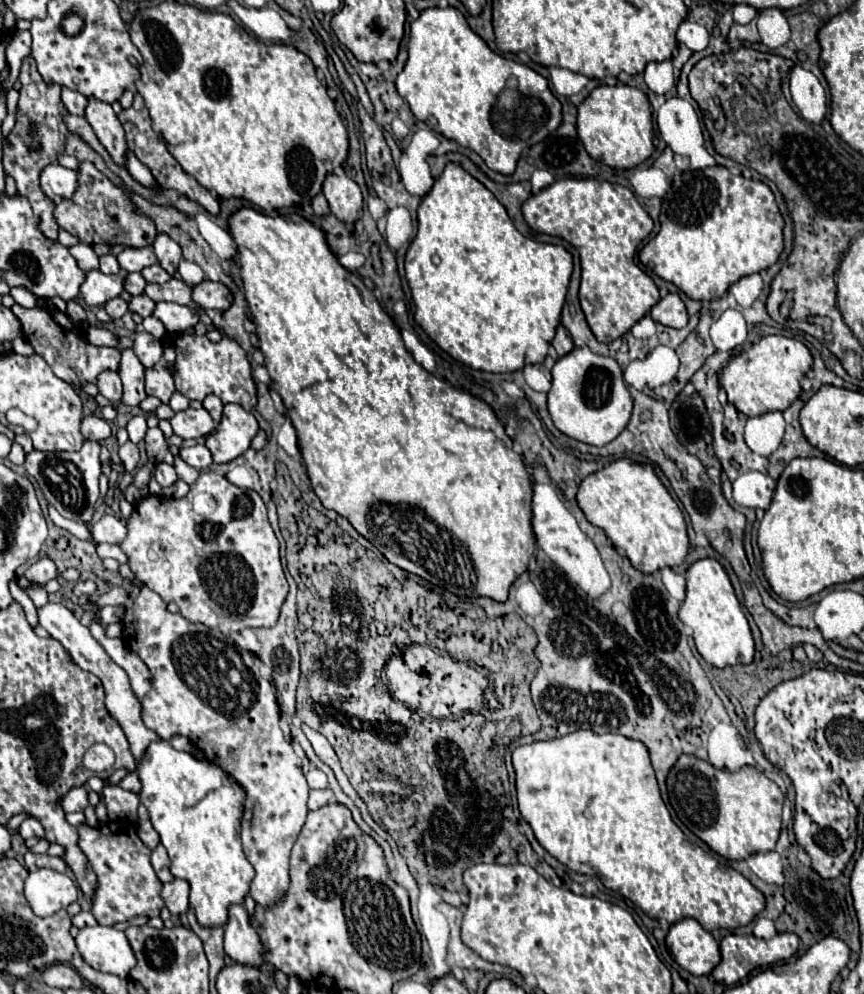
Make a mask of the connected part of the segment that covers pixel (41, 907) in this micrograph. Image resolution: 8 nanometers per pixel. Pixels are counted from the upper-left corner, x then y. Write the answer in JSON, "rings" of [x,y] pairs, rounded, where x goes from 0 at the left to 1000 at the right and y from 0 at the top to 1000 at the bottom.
{"rings":[[[42,874],[28,888],[28,902],[44,923],[56,923],[86,908],[90,894],[76,878],[67,878],[63,874]]]}

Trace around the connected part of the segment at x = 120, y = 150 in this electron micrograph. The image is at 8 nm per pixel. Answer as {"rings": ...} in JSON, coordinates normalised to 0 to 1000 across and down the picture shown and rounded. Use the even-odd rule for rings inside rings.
{"rings":[[[102,98],[102,106],[100,106],[97,118],[104,122],[106,130],[111,132],[113,140],[125,150],[130,160],[137,166],[144,166],[144,152],[148,150],[148,146],[146,146],[144,130],[139,126],[134,114],[130,112],[130,106],[120,104],[116,100]]]}

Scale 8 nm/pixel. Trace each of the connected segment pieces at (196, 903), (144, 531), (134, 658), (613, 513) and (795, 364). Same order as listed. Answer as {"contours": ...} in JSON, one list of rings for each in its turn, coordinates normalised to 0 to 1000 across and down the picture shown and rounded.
{"contours":[[[[190,743],[176,745],[171,749],[157,776],[164,788],[164,794],[160,798],[162,806],[171,814],[174,826],[197,860],[199,880],[220,888],[220,910],[225,912],[229,927],[236,929],[236,933],[250,933],[250,929],[259,931],[264,925],[264,910],[282,908],[282,902],[289,896],[292,886],[292,870],[282,862],[278,850],[282,794],[252,770],[243,766],[229,766],[220,758],[201,754],[197,745]]],[[[234,474],[220,490],[220,496],[211,502],[190,504],[181,498],[162,502],[139,550],[148,558],[148,568],[160,582],[192,607],[201,605],[213,623],[250,631],[262,639],[278,637],[285,631],[317,631],[333,599],[333,585],[324,566],[324,548],[308,520],[306,504],[296,494],[278,492],[248,474]]],[[[106,625],[102,633],[104,633],[106,641],[109,641],[109,643],[120,651],[120,655],[127,659],[127,663],[130,663],[132,667],[137,667],[137,669],[148,677],[153,695],[157,697],[160,703],[164,703],[164,701],[174,695],[174,675],[171,675],[171,671],[169,671],[169,667],[167,667],[141,643],[125,641],[116,627]]],[[[715,462],[697,474],[676,482],[669,492],[669,506],[678,522],[699,532],[713,552],[720,552],[731,570],[755,578],[769,570],[785,570],[796,558],[794,524],[771,490],[759,480],[755,468],[741,468],[729,462]]],[[[889,337],[868,349],[863,357],[850,359],[833,377],[833,385],[843,395],[843,403],[863,420],[884,418],[889,413],[912,411],[928,395],[928,379],[940,369],[940,357],[931,345],[905,339]]]]}

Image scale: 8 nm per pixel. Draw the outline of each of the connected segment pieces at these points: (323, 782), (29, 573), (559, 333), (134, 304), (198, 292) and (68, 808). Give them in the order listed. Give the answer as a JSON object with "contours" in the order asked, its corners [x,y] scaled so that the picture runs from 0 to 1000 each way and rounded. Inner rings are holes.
{"contours":[[[[361,772],[354,780],[359,794],[380,794],[380,782],[368,772]]],[[[53,560],[53,562],[46,562],[46,564],[37,566],[37,568],[30,572],[28,580],[30,580],[35,587],[53,589],[58,582],[65,580],[65,568],[63,568],[63,564],[56,562],[56,560]]],[[[646,327],[646,329],[644,329],[644,337],[641,337],[641,341],[639,341],[639,349],[644,351],[644,355],[646,355],[648,359],[664,351],[664,345],[662,345],[662,341],[660,341],[660,335],[655,333],[653,327]]],[[[157,297],[157,299],[153,299],[150,301],[150,305],[148,305],[148,309],[150,309],[150,313],[155,313],[155,315],[160,315],[162,319],[171,319],[174,315],[176,315],[176,309],[178,309],[181,305],[176,303],[176,301],[171,301],[171,297]]],[[[241,281],[222,289],[222,301],[234,311],[250,311],[250,313],[262,313],[269,305],[264,289],[259,285],[248,285]]],[[[100,790],[86,792],[86,794],[79,796],[79,800],[74,800],[74,804],[72,804],[72,812],[74,812],[76,818],[97,816],[102,810],[104,810],[104,806],[102,806],[102,792],[100,792]]]]}

